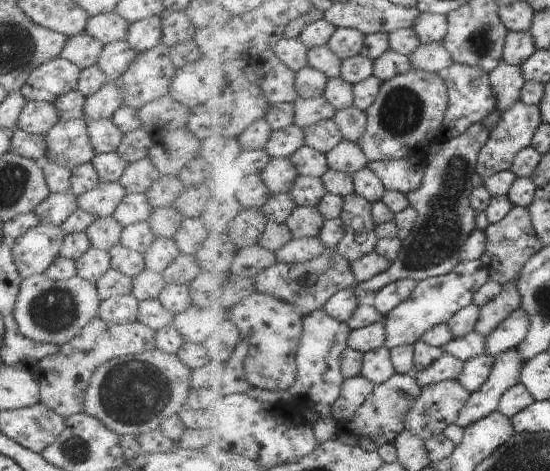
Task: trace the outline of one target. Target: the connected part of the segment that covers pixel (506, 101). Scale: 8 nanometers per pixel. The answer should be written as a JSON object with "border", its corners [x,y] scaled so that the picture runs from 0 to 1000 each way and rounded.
{"border":[[[918,130],[902,151],[895,153],[895,176],[905,204],[909,229],[896,246],[891,246],[889,255],[882,257],[882,265],[893,282],[916,240],[949,212],[960,168],[951,140],[931,138]]]}

